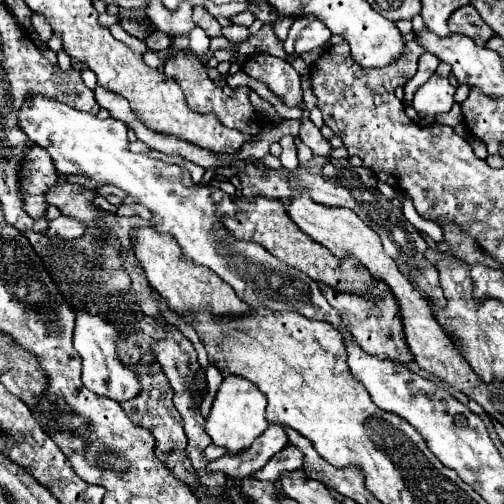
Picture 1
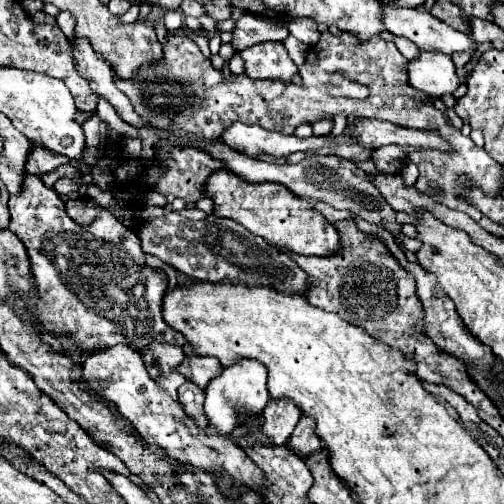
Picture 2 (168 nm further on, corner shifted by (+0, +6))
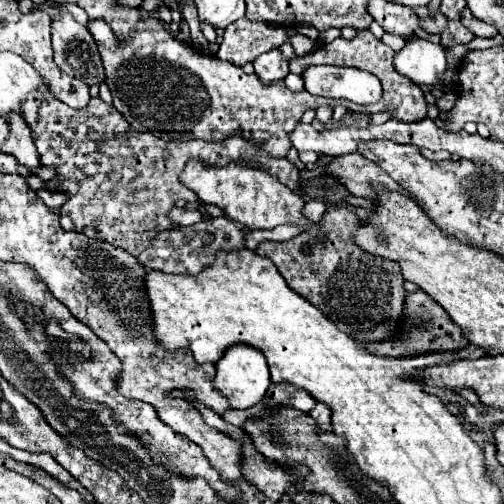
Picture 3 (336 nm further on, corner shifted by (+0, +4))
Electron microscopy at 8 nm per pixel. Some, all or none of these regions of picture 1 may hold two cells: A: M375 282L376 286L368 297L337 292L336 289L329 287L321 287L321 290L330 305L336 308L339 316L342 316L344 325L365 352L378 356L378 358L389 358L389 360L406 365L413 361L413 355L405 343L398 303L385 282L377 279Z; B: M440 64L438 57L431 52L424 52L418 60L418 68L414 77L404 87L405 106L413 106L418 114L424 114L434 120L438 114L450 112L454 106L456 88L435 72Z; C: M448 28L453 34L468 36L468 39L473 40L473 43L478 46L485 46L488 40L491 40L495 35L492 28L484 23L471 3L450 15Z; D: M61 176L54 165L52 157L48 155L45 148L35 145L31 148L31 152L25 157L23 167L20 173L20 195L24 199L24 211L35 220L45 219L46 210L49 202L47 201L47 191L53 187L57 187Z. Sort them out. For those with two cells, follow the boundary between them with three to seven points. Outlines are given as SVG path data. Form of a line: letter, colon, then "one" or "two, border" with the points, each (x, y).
A: one
B: two, border (434, 72), (413, 94), (412, 105)
C: one
D: one

